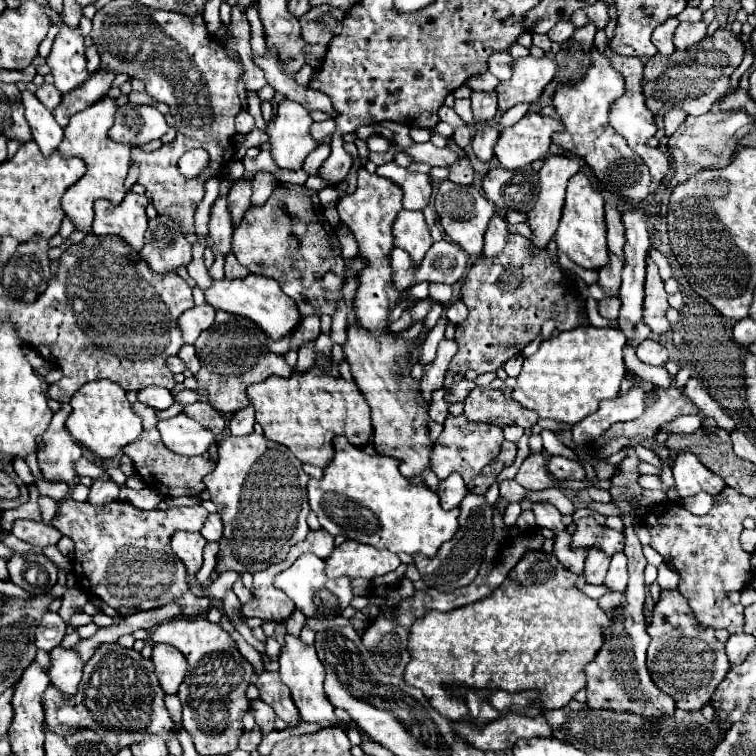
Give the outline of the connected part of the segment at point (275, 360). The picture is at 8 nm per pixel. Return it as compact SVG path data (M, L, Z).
M217 311L215 327L209 331L215 331L215 337L199 337L193 347L201 359L201 369L195 375L199 385L197 389L207 391L207 399L213 409L233 415L249 405L249 385L265 381L271 375L289 377L293 373L293 369L285 363L283 355L275 355L265 349L269 337L257 325L237 321L235 315Z

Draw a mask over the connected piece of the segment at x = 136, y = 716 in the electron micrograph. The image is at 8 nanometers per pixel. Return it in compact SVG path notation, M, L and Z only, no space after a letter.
M109 643L109 645L101 645L95 651L95 655L91 657L91 661L85 665L83 681L79 683L79 693L73 695L73 699L71 699L69 695L63 695L59 689L49 685L45 695L43 695L43 709L45 709L47 727L51 731L55 731L57 735L71 735L71 733L81 731L81 729L159 733L159 731L171 731L173 729L173 721L165 709L163 699L165 699L165 693L161 691L157 675L153 673L153 663L143 659L141 653L135 653L133 649L125 649L117 643Z

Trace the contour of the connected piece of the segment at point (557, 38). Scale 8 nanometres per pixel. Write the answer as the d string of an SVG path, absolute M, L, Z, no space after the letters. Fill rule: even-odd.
M563 21L563 23L557 23L547 35L549 35L551 41L555 41L555 43L563 43L563 41L571 39L573 33L575 33L573 23L571 23L571 21Z

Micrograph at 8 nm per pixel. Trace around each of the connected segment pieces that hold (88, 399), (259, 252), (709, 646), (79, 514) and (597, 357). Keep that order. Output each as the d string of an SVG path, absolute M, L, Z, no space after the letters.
M99 379L83 385L71 397L71 407L73 413L67 419L67 429L77 443L87 447L95 455L97 461L109 461L117 457L117 453L125 445L133 443L141 433L141 419L133 413L123 387L111 383L109 379Z
M279 183L269 197L269 201L263 207L251 207L239 227L233 231L233 255L237 261L247 267L251 273L259 273L271 279L277 279L283 291L287 291L289 297L297 301L297 307L301 315L333 315L337 311L339 299L341 299L341 287L347 281L345 261L341 253L339 239L325 219L323 207L319 203L317 191L305 187L305 185L291 185L291 183Z
M661 591L661 599L653 609L653 619L647 633L651 637L647 667L655 685L663 693L671 695L683 711L699 711L703 705L709 705L717 685L729 671L725 645L715 639L715 631L701 631L695 625L695 615L691 615L689 605L679 591Z
M69 497L59 503L57 515L53 517L51 525L59 529L63 535L71 537L75 543L75 571L77 571L81 589L97 595L103 603L113 607L119 615L127 617L137 611L157 609L157 607L167 605L169 601L177 601L179 607L185 611L185 617L201 617L211 607L211 601L197 599L189 593L185 565L173 555L169 541L175 531L201 531L207 515L209 515L207 509L203 509L201 505L177 507L177 509L165 509L165 511L157 511L157 509L143 511L123 501L115 501L105 507L95 507L89 501L79 503Z
M589 325L559 333L543 341L539 351L523 361L517 387L513 389L513 399L521 407L535 411L541 419L575 425L587 415L595 413L599 401L619 395L621 379L625 375L625 343L627 337L613 327L597 329Z

